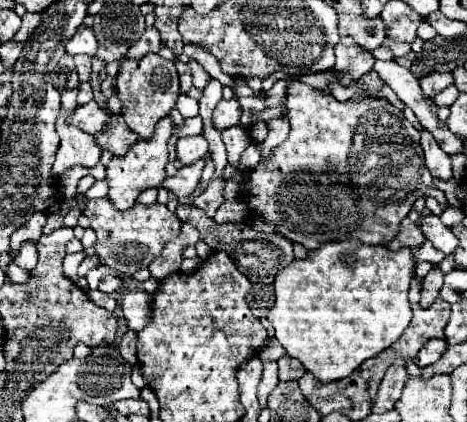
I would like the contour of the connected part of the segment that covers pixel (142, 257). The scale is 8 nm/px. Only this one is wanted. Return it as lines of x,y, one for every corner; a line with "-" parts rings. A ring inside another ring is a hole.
100,198
88,200
84,214
90,218
90,228
96,232
94,250
100,258
100,264
116,270
126,278
130,278
140,268
148,268
150,262
160,256
164,244
178,236
182,226
178,216
162,204
134,204
132,208
118,212
106,198

